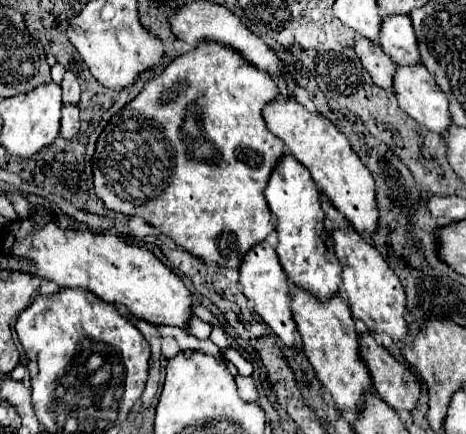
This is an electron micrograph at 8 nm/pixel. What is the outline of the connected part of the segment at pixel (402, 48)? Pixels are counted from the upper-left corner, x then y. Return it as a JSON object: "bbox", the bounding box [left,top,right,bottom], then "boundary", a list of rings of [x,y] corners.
{"bbox":[379,16,421,66],"boundary":[[[385,16],[379,44],[397,66],[421,64],[419,44],[409,16]]]}

